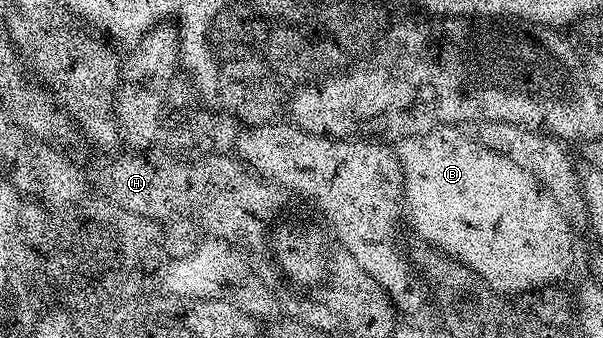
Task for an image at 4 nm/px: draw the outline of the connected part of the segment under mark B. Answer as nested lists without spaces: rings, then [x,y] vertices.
[[[455,125],[436,127],[433,131],[426,131],[423,135],[416,135],[413,139],[402,140],[398,144],[397,154],[399,164],[403,170],[403,199],[405,200],[405,215],[411,218],[411,227],[420,236],[422,242],[432,244],[439,248],[444,255],[451,256],[456,263],[463,263],[473,273],[482,277],[483,281],[504,297],[519,297],[524,291],[530,291],[535,285],[543,285],[548,282],[550,275],[563,275],[571,267],[571,247],[567,244],[568,220],[559,212],[559,206],[553,202],[551,196],[539,186],[531,177],[530,171],[521,169],[509,157],[501,157],[495,151],[483,146],[482,143],[462,135],[460,128]]]

